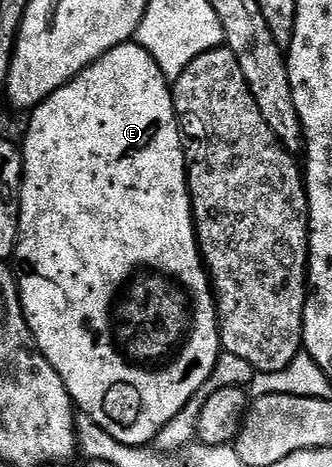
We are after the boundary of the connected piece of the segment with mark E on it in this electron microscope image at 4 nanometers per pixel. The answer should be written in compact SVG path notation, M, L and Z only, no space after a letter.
M127 42L108 50L94 64L88 65L84 71L74 80L69 80L60 90L56 90L46 99L43 104L29 113L30 125L26 128L26 141L21 141L22 150L22 197L20 198L20 218L18 219L18 246L16 249L16 260L22 263L22 276L17 277L18 294L22 297L22 309L26 315L26 321L30 327L30 332L34 335L34 341L44 354L44 358L54 367L56 374L64 382L71 400L79 409L82 408L87 417L97 422L101 428L108 430L116 442L124 442L133 448L141 448L149 445L157 437L158 433L168 422L179 419L186 412L186 403L208 382L212 370L216 366L220 353L223 351L222 335L218 333L218 304L214 301L214 290L210 283L210 273L206 271L206 266L202 262L202 254L198 250L198 235L194 232L194 211L190 205L190 182L188 179L188 148L184 143L182 129L178 123L178 115L174 113L174 93L171 81L166 79L166 75L156 66L152 54L144 50L136 42Z

